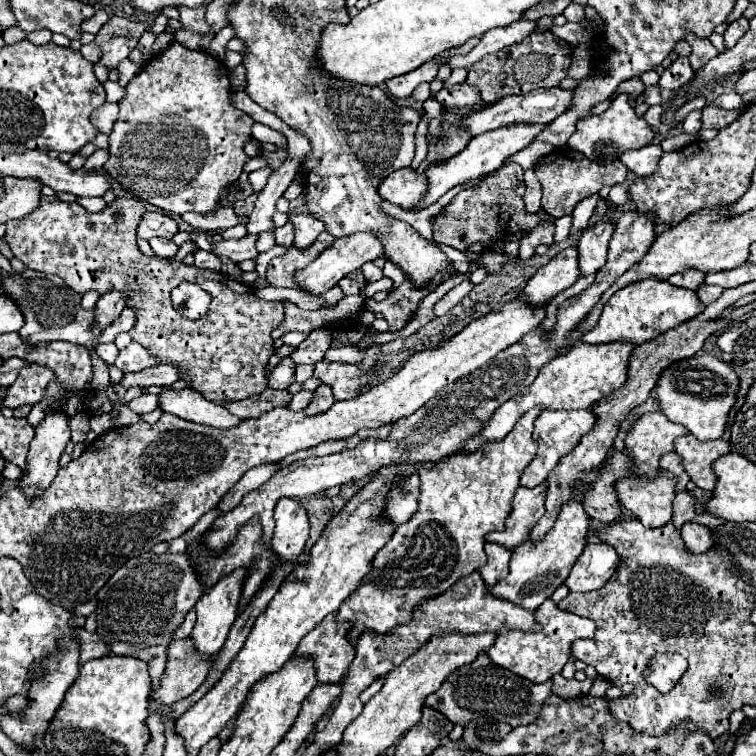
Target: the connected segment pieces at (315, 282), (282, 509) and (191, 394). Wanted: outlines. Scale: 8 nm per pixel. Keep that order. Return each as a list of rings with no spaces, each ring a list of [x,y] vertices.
[[[351,234],[345,238],[339,238],[333,242],[333,246],[329,246],[327,250],[323,250],[315,262],[311,262],[309,266],[305,266],[303,270],[299,270],[299,274],[295,274],[295,280],[299,282],[299,288],[311,296],[319,296],[323,292],[327,292],[329,288],[333,288],[341,278],[349,276],[351,272],[355,272],[357,268],[361,268],[365,262],[371,262],[375,258],[383,256],[383,244],[379,242],[377,236],[369,234]]]
[[[281,498],[275,508],[275,534],[271,546],[285,562],[297,562],[309,538],[307,510],[293,498]]]
[[[165,388],[159,394],[159,404],[163,412],[175,414],[183,420],[205,424],[211,428],[233,428],[239,426],[239,418],[229,414],[221,404],[205,400],[197,390],[187,388],[187,390],[171,390]]]

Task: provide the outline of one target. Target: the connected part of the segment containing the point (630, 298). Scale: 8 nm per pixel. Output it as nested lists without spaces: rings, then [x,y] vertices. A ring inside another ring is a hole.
[[[655,278],[629,284],[615,292],[611,296],[611,302],[601,312],[601,318],[597,326],[583,334],[581,340],[587,344],[607,344],[607,342],[631,342],[633,346],[639,346],[647,340],[657,338],[657,334],[663,334],[699,314],[703,314],[703,304],[699,302],[697,294],[691,290],[683,290],[677,286],[671,286],[669,282],[659,282]]]

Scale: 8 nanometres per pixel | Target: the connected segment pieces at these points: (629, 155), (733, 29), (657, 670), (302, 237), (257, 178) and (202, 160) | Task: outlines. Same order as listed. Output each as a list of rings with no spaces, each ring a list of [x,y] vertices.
[[[647,144],[643,150],[627,150],[621,156],[621,162],[639,178],[645,178],[657,170],[659,158],[663,156],[661,146]]]
[[[739,18],[737,22],[729,24],[729,28],[727,28],[725,34],[723,34],[723,38],[725,38],[725,46],[727,46],[727,48],[735,46],[735,44],[739,42],[739,38],[741,38],[747,30],[749,30],[749,20],[747,20],[747,18]]]
[[[657,654],[651,658],[651,666],[647,666],[647,670],[651,670],[645,676],[647,682],[665,694],[673,690],[679,678],[685,674],[687,660],[679,654]]]
[[[295,214],[291,216],[291,222],[295,224],[295,248],[307,248],[311,246],[317,236],[325,230],[325,224],[319,222],[317,218],[309,216],[309,214]]]
[[[263,166],[263,168],[259,168],[257,172],[251,172],[251,174],[249,174],[249,180],[251,180],[253,188],[255,188],[255,190],[263,190],[263,186],[267,184],[271,172],[273,172],[271,166]]]
[[[173,42],[165,52],[161,52],[159,56],[153,56],[153,58],[143,66],[143,70],[129,82],[129,86],[127,86],[127,96],[119,102],[119,108],[121,108],[121,110],[119,110],[119,120],[117,120],[113,132],[109,134],[109,144],[111,144],[111,146],[109,146],[109,154],[111,154],[111,158],[109,158],[107,164],[103,166],[103,168],[107,170],[107,174],[109,174],[111,178],[115,178],[115,180],[117,180],[125,190],[129,190],[135,198],[139,198],[139,200],[143,200],[143,202],[149,202],[149,204],[153,204],[153,206],[169,212],[169,214],[183,214],[183,212],[211,214],[211,212],[217,212],[221,190],[223,190],[227,184],[235,182],[235,180],[241,176],[243,164],[249,160],[249,156],[243,152],[243,146],[251,140],[251,126],[253,126],[253,120],[251,120],[245,112],[237,110],[237,108],[231,104],[231,100],[229,100],[227,68],[225,68],[219,60],[215,60],[213,56],[209,56],[207,52],[189,50],[189,48],[185,48],[183,44]]]

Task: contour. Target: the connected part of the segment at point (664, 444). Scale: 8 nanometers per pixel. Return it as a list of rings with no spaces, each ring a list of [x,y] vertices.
[[[651,412],[641,416],[625,438],[625,446],[633,456],[635,472],[641,476],[659,476],[659,458],[675,450],[675,438],[685,436],[689,430],[681,424],[667,420],[663,412]]]

